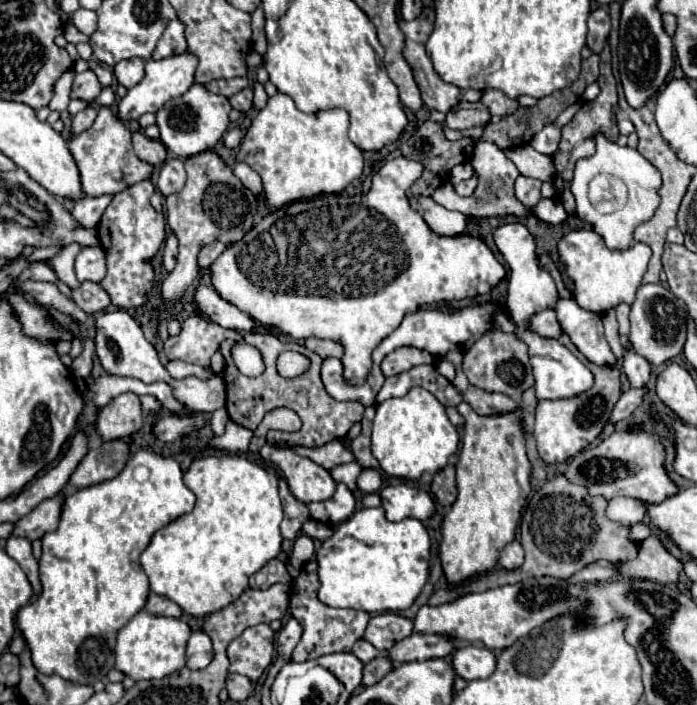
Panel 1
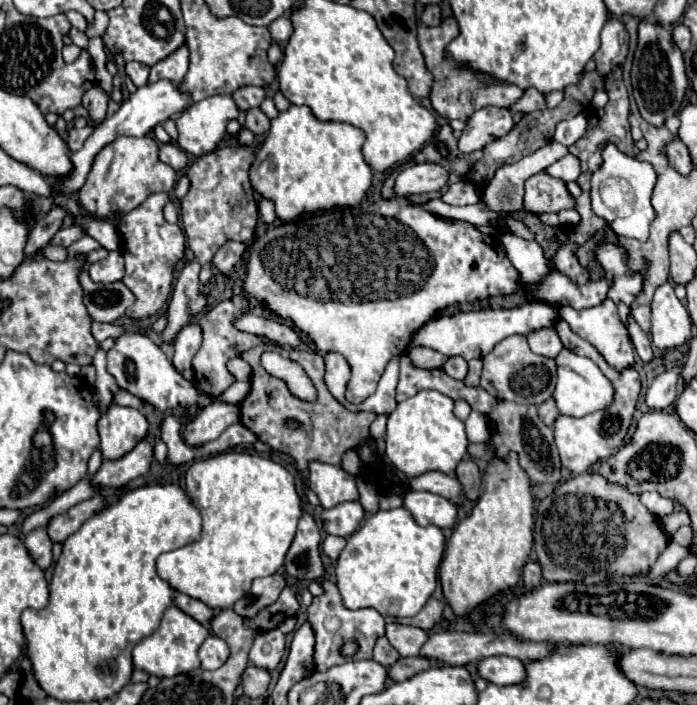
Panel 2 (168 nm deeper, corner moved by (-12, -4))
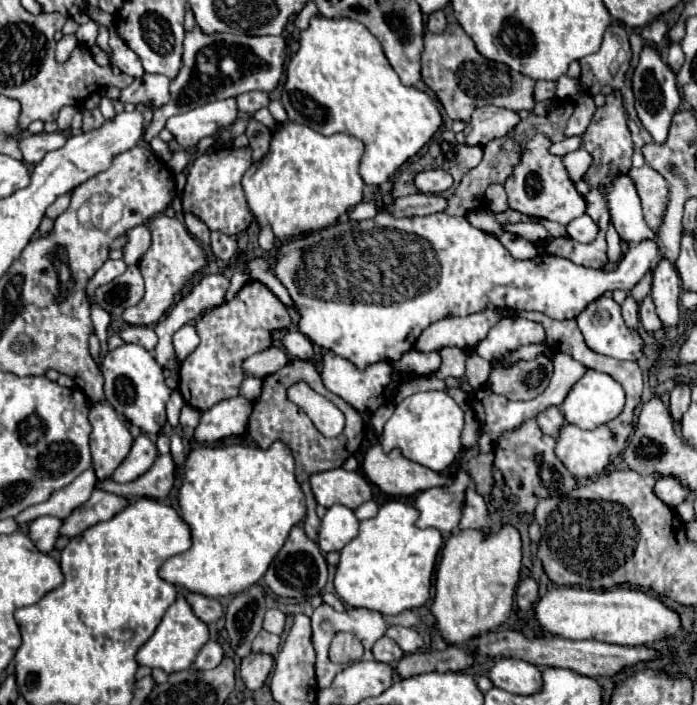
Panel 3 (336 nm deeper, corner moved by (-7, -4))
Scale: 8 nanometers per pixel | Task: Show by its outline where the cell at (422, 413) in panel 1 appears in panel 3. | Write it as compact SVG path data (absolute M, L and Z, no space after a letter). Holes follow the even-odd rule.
M417 392L409 398L405 398L401 404L397 404L393 416L385 424L381 446L385 452L399 448L407 460L417 462L417 464L431 468L435 472L443 472L457 458L457 454L461 450L461 444L459 444L461 430L463 430L463 410L455 404L455 400L449 394L445 394L445 392Z

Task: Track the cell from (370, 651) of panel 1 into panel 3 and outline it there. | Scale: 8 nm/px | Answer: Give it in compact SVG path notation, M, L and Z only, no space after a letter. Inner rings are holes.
M383 636L383 638L379 638L379 640L375 642L373 654L375 654L375 660L377 660L377 662L385 662L385 664L391 664L391 666L393 666L393 664L403 656L403 650L401 650L391 638Z

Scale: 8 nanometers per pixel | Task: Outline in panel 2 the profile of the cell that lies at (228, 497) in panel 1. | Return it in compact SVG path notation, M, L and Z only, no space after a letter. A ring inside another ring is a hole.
M226 452L192 462L186 470L186 492L202 514L202 538L196 544L162 554L156 562L158 576L176 592L198 598L214 610L232 608L234 602L248 592L254 578L270 576L284 564L286 552L296 534L296 524L302 516L302 500L296 492L294 476L284 464L270 456Z

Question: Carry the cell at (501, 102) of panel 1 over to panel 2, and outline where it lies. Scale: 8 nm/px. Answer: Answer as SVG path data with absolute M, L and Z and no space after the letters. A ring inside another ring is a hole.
M528 88L524 96L510 108L510 112L534 112L540 108L546 108L546 96L536 92L536 88Z

